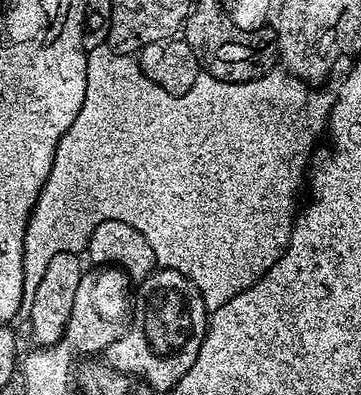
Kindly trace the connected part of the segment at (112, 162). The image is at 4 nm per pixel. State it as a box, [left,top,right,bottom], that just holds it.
[23,44,333,310]

